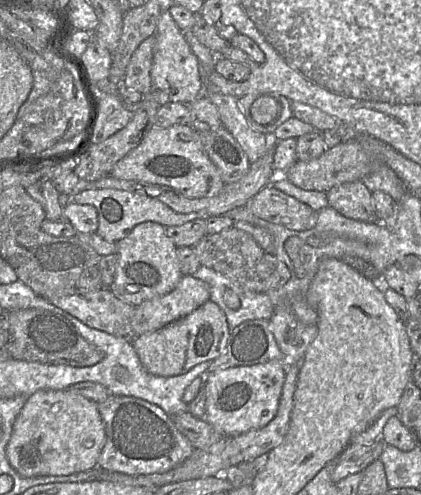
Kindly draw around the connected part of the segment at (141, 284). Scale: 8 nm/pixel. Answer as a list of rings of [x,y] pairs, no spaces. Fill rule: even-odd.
[[[150,221],[136,225],[127,237],[117,243],[118,263],[111,285],[113,294],[136,307],[171,292],[183,277],[177,248],[163,225]]]

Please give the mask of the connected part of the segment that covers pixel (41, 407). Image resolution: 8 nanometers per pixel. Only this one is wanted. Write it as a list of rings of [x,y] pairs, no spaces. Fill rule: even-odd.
[[[72,389],[39,390],[27,398],[6,446],[6,457],[22,477],[67,476],[97,466],[106,443],[98,404]]]

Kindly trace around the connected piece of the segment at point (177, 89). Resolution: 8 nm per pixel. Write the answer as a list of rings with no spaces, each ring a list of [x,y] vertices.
[[[161,14],[155,31],[151,80],[155,89],[166,92],[171,102],[189,104],[201,95],[201,73],[198,58],[192,52],[184,33],[171,14]]]

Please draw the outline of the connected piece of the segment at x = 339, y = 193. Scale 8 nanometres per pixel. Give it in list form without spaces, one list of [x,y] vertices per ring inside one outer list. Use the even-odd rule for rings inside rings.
[[[362,181],[336,185],[326,192],[329,206],[347,218],[362,222],[376,220],[371,191]]]

